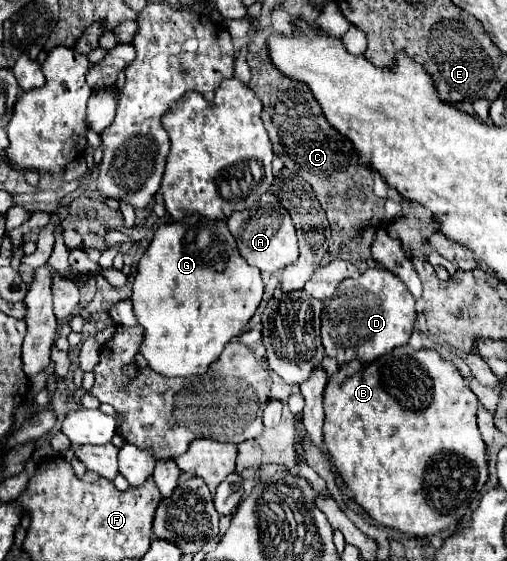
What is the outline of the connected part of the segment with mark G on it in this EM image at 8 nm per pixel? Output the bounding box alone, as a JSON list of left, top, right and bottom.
[131,215,263,375]

